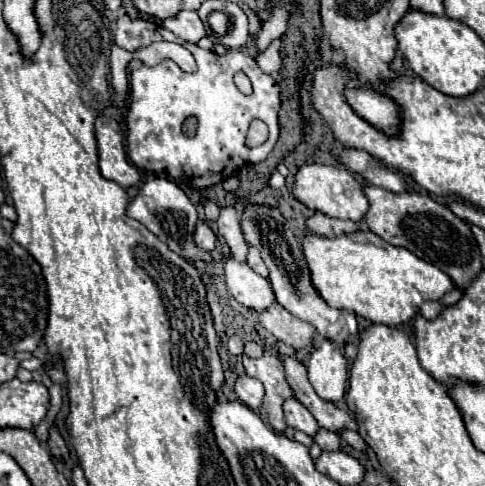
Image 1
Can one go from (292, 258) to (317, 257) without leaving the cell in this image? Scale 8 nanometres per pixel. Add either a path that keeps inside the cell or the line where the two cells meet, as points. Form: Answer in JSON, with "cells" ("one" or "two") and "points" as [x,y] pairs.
{"cells":"two","points":[[303,249],[314,287],[320,292],[322,299],[325,299],[330,307],[345,309],[356,316]]}

